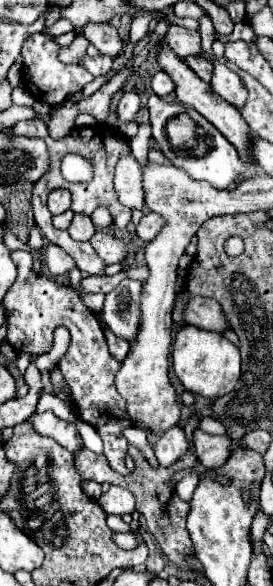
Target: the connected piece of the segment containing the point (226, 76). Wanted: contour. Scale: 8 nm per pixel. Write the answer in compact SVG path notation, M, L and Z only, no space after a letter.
M213 62L215 72L211 80L213 92L217 92L223 100L233 104L237 110L241 110L247 102L247 88L241 82L241 78L225 66L225 62Z

